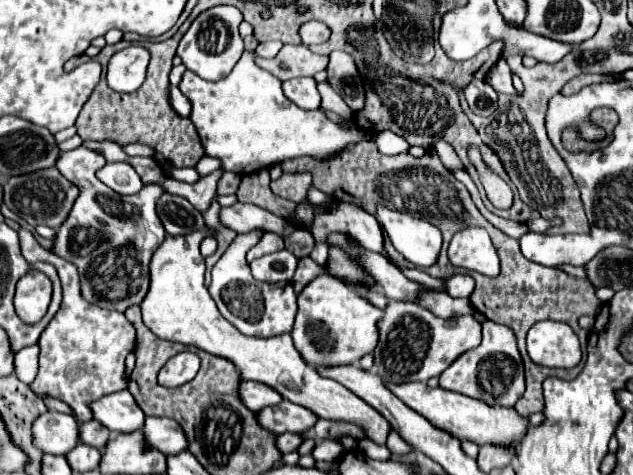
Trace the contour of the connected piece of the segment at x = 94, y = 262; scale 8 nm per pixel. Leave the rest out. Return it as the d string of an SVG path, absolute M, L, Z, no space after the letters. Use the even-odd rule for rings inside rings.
M86 146L60 154L56 168L78 186L80 194L68 220L56 232L56 244L52 252L78 266L82 294L88 302L100 308L124 312L128 306L140 304L148 292L148 262L156 246L160 246L166 236L166 230L156 212L156 202L164 190L158 184L148 184L138 194L124 198L96 178L96 170L104 164L104 156ZM114 202L120 202L122 206L134 206L132 214L126 214L126 210L116 214ZM78 232L84 236L84 242L76 238Z

